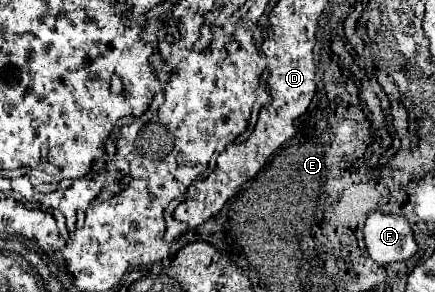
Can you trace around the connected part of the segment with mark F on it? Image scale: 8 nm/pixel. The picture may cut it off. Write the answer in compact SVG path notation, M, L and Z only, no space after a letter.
M371 213L363 229L363 239L369 257L379 265L405 261L417 253L411 225L401 215Z

